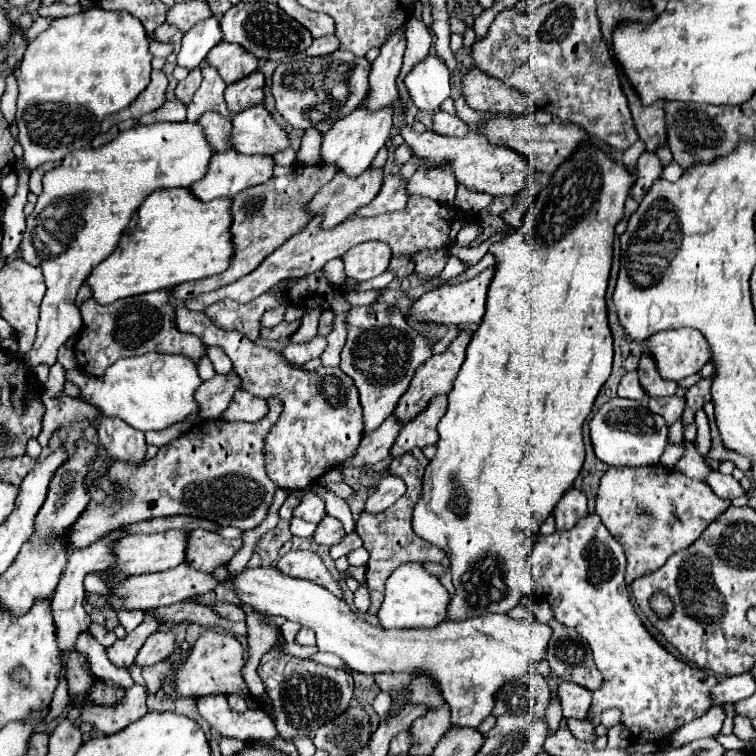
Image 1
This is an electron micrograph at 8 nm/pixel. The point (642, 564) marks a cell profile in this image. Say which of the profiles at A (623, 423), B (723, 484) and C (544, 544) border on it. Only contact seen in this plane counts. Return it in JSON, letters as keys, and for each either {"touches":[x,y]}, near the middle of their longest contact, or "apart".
{"A":{"touches":[633,466]},"B":{"touches":[715,492]},"C":{"touches":[618,542]}}

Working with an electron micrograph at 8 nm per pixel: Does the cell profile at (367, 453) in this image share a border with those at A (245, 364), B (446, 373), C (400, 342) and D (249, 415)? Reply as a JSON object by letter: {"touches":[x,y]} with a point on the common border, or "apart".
{"A":{"touches":[352,455]},"B":{"touches":[397,419]},"C":{"touches":[378,427]},"D":"apart"}

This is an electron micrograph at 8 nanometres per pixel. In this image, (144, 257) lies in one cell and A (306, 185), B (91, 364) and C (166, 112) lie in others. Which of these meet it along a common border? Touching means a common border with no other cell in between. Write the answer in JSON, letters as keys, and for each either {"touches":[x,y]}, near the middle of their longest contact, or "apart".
{"A":{"touches":[231,256]},"B":{"touches":[128,297]},"C":"apart"}

